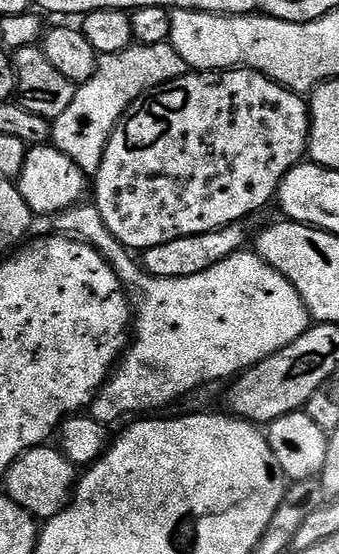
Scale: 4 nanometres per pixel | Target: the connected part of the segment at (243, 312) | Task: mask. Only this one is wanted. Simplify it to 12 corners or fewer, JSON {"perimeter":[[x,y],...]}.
{"perimeter":[[80,203],[133,340],[89,406],[111,427],[289,347],[313,318],[254,251],[161,279]]}

